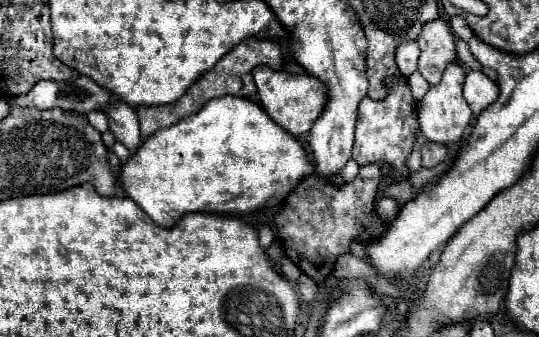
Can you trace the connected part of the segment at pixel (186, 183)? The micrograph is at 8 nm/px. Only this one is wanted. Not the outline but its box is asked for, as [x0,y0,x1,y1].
[118,95,314,229]

